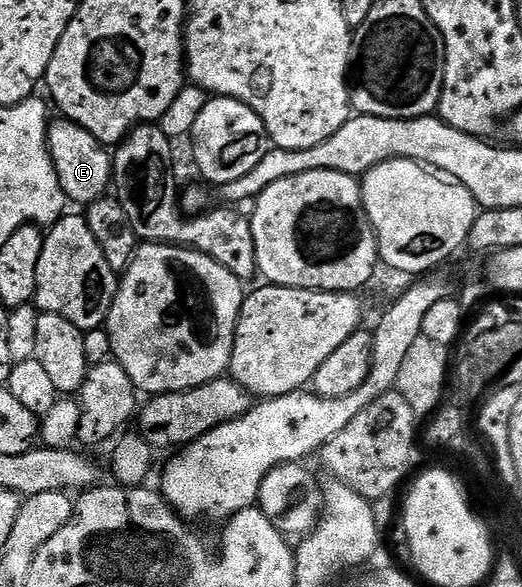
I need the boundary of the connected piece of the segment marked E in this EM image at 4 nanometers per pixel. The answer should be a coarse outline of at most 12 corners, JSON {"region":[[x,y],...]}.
{"region":[[66,118],[49,124],[61,190],[72,205],[108,195],[113,156]]}

